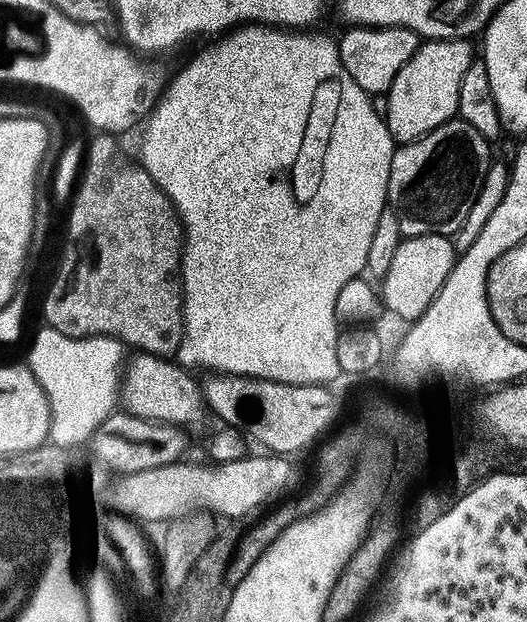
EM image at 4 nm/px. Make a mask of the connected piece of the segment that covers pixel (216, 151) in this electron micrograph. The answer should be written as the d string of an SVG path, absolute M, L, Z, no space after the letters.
M249 23L217 36L211 43L205 44L208 46L201 53L194 54L177 71L176 78L173 81L171 78L167 82L162 96L153 105L152 112L148 114L143 122L144 138L140 141L139 164L143 165L144 170L152 176L156 186L172 200L172 206L176 208L176 213L180 216L180 224L182 226L180 268L182 270L184 340L186 343L180 347L178 361L179 364L185 367L197 365L200 369L212 369L208 371L216 375L230 373L233 377L261 377L262 379L270 379L278 383L290 383L291 385L322 385L332 383L335 377L339 378L341 376L341 371L338 367L338 351L336 350L338 322L335 317L335 303L337 302L338 291L341 291L342 287L346 286L346 283L350 282L350 280L359 278L364 273L366 255L370 252L371 241L374 240L374 226L378 224L378 215L382 215L382 211L388 205L388 180L390 179L390 163L392 162L392 154L394 152L394 142L388 130L387 120L380 117L378 111L374 111L371 96L364 93L362 87L358 87L358 83L354 83L354 79L350 79L350 71L346 71L346 67L340 58L339 44L333 38L331 41L330 38L323 37L320 33L312 32L316 31L293 31L275 25Z

